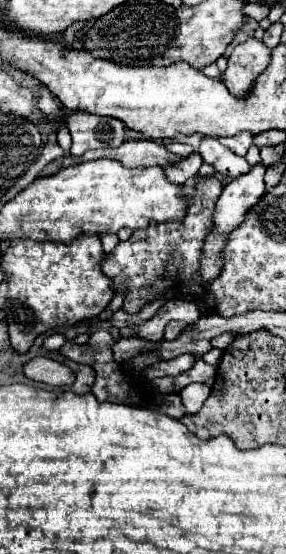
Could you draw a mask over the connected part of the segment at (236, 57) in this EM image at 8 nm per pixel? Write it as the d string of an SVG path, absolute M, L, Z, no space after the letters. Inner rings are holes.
M256 37L236 45L228 57L228 67L222 75L224 85L236 93L236 97L246 95L246 89L254 83L254 77L270 63L270 49Z

